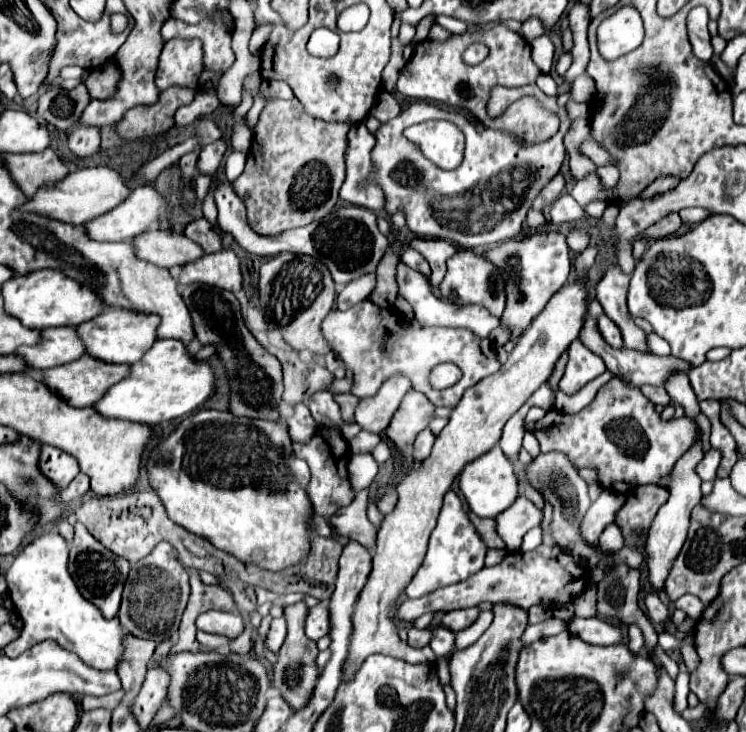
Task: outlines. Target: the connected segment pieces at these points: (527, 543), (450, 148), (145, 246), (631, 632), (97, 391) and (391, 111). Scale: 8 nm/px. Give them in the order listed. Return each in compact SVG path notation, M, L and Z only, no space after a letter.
M534 527L534 529L530 529L530 531L524 535L524 543L522 543L520 551L522 551L522 553L534 551L540 543L542 543L542 529L540 529L540 527Z
M426 121L406 128L404 136L420 147L420 153L442 169L454 169L462 161L464 135L450 121Z
M156 229L144 231L132 241L134 255L142 261L150 261L158 267L176 267L186 261L194 261L202 257L202 249L172 229Z
M630 625L630 627L628 627L628 643L626 643L626 647L630 649L632 655L640 655L642 645L644 645L644 641L642 641L642 631L640 631L636 625Z
M82 355L80 359L54 367L54 369L46 369L42 371L42 383L50 387L52 393L58 393L62 399L66 399L66 403L70 403L72 407L92 407L94 401L98 401L98 397L102 397L102 393L118 383L124 375L126 375L128 365L114 365L114 363L104 363L98 361L94 357Z
M380 91L378 97L376 97L376 105L374 105L374 109L370 111L370 115L384 123L384 121L390 121L392 117L396 117L398 113L400 113L400 105L398 105L398 101L396 101L390 93Z

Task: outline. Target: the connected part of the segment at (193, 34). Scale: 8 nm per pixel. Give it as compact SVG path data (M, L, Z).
M228 11L216 13L212 23L196 23L188 25L180 19L168 19L162 25L162 41L170 39L200 39L202 41L202 67L204 71L216 71L222 73L230 69L234 63L234 51L230 47L230 27L234 25L234 19L230 17Z

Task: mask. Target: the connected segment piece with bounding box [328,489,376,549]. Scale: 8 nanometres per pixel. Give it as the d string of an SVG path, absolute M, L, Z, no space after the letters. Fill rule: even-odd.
M362 489L356 493L356 499L350 505L338 509L338 513L328 517L328 523L336 533L372 549L376 545L376 527L366 517L366 505L368 489Z

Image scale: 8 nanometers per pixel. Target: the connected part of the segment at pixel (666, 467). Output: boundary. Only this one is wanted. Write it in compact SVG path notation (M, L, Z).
M616 377L600 387L596 399L586 409L582 409L582 413L562 415L560 421L548 427L540 427L540 425L542 423L528 423L526 431L530 433L534 431L544 453L558 449L566 453L574 461L574 465L578 465L578 469L596 467L598 483L604 489L616 491L616 493L628 493L638 485L660 485L660 479L670 475L674 463L682 457L682 453L686 453L686 449L694 443L694 437L698 433L698 427L686 417L676 421L662 421L660 415L654 411L654 405L646 401L640 389L630 389Z

